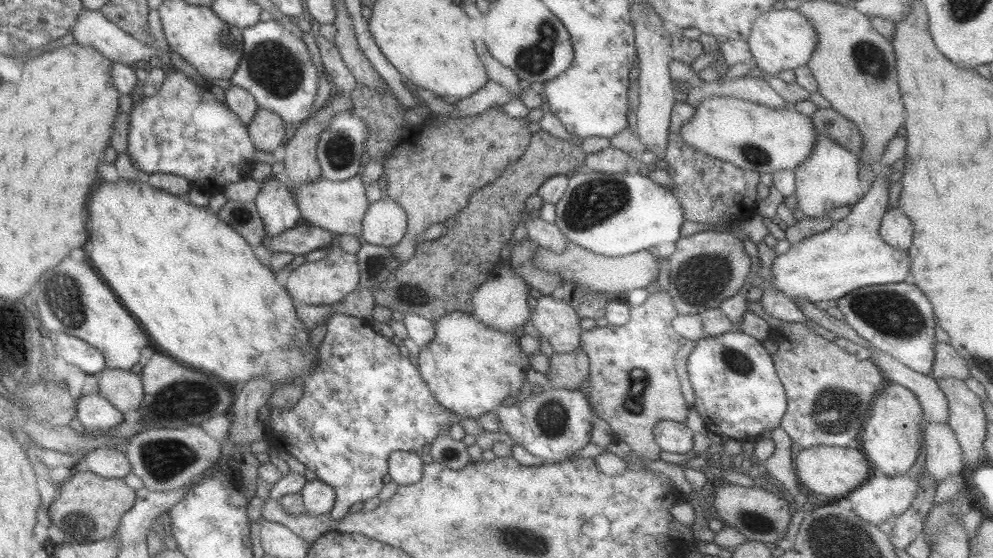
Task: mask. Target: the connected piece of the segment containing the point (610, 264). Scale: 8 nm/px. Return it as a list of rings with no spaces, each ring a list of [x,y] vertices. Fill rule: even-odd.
[[[568,240],[564,251],[556,253],[538,245],[536,256],[532,257],[532,262],[536,268],[558,274],[562,281],[572,280],[576,284],[582,284],[596,292],[622,292],[622,290],[634,290],[634,288],[647,288],[652,280],[658,278],[660,274],[660,262],[658,257],[648,250],[640,250],[624,256],[609,257],[603,254],[592,252],[576,243]]]

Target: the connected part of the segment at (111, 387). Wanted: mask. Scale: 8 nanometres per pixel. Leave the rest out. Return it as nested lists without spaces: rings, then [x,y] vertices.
[[[120,368],[108,369],[97,374],[99,393],[122,414],[134,417],[144,399],[141,375]]]

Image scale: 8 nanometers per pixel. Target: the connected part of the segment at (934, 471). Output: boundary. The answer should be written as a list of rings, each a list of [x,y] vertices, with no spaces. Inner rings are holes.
[[[929,423],[925,431],[926,437],[926,470],[934,476],[934,480],[944,480],[949,476],[966,474],[963,461],[963,450],[948,423]]]

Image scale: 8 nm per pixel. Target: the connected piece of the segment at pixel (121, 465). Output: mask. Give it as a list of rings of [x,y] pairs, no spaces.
[[[100,446],[78,457],[74,471],[90,470],[104,477],[125,477],[131,472],[128,457],[120,449]]]

